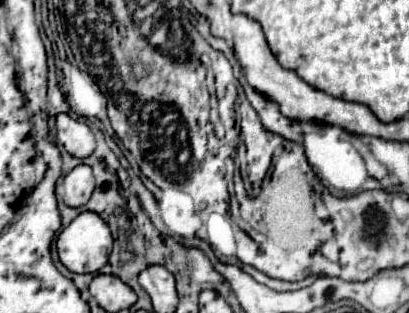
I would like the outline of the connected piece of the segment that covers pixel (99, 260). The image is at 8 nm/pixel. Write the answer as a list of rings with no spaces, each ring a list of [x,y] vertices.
[[[81,213],[57,237],[59,261],[73,273],[97,273],[109,259],[113,237],[97,213]]]

